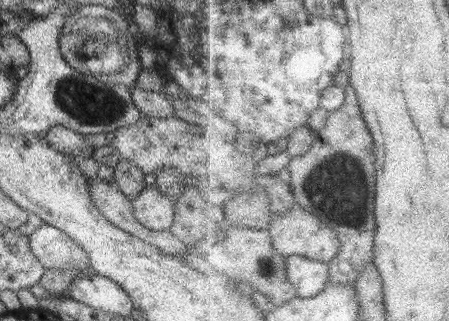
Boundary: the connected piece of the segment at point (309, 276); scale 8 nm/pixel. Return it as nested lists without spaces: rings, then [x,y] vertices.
[[[298,255],[288,258],[290,281],[298,288],[298,297],[318,297],[332,280],[330,264]]]

